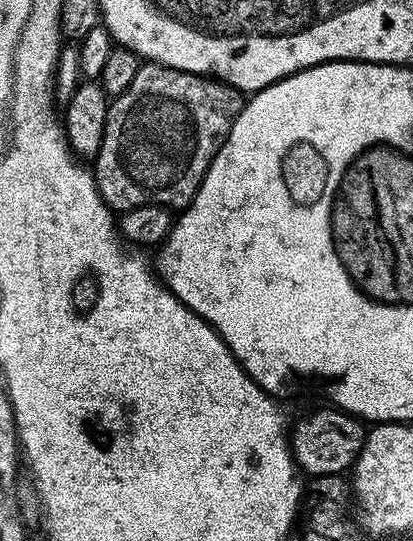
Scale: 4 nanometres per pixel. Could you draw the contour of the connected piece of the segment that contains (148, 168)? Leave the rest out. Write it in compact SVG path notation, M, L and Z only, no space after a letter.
M156 62L140 65L133 84L129 84L125 92L114 95L108 105L105 132L99 153L93 158L95 186L104 202L115 212L126 212L138 206L166 206L175 212L182 211L195 199L211 161L225 144L235 117L243 110L244 101L244 95L234 86L210 76L168 70Z

